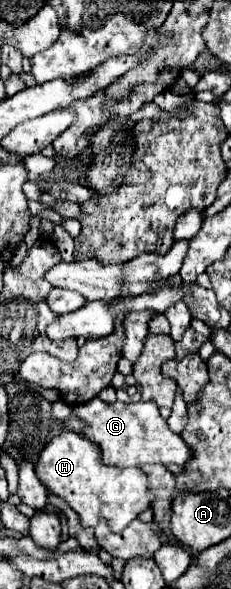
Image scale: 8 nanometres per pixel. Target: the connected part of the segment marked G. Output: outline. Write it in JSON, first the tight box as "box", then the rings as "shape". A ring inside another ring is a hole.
{"box":[73,397,193,467],"shape":[[[99,397],[83,403],[81,407],[73,409],[75,415],[79,415],[87,427],[83,431],[85,437],[95,441],[101,447],[103,461],[115,467],[143,467],[149,463],[161,463],[161,465],[185,465],[191,461],[193,451],[183,443],[181,435],[173,433],[165,419],[159,415],[157,403],[151,401],[139,401],[139,403],[105,403]]]}

